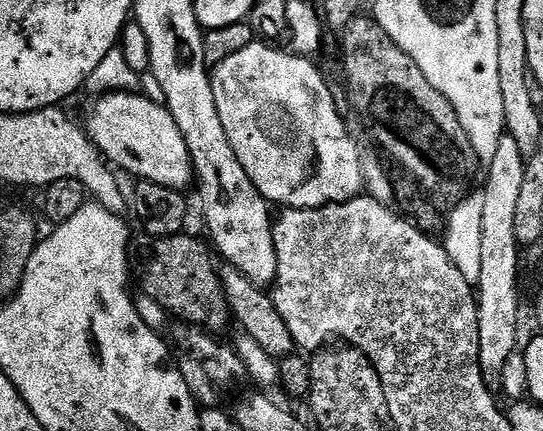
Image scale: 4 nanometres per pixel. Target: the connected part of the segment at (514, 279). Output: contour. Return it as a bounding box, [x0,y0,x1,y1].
[477,135,525,382]

